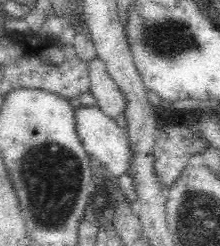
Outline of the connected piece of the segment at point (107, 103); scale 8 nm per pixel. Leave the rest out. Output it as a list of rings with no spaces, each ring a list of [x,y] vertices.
[[[97,56],[89,62],[89,92],[97,100],[97,107],[110,118],[116,119],[126,108],[125,96],[108,74],[103,60]]]

